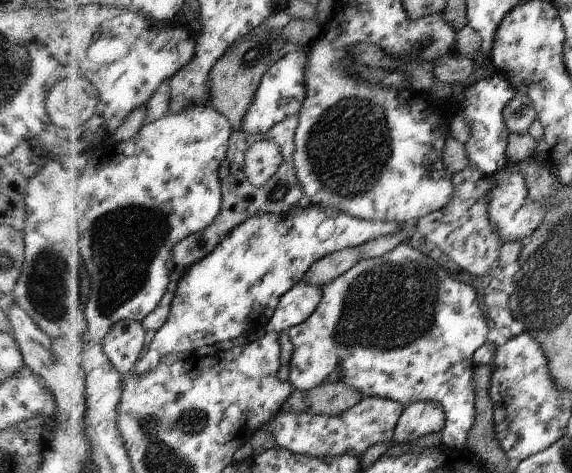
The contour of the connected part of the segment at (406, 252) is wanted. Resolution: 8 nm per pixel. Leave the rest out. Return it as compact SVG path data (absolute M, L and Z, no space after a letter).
M400 242L389 252L377 258L364 258L358 260L346 273L336 278L331 284L323 287L323 299L320 300L316 313L303 324L290 330L291 338L295 343L295 354L291 361L291 377L287 379L295 385L296 390L310 391L316 386L334 382L344 382L351 388L357 389L364 398L386 398L395 402L400 402L404 407L415 402L433 401L443 406L446 411L446 425L442 429L442 441L445 447L464 448L468 432L474 423L474 391L472 391L472 353L478 351L478 347L483 347L486 343L488 333L488 323L482 315L478 293L474 287L470 287L464 281L452 279L444 271L443 266L438 263L438 259L428 255L425 251L419 251L410 244Z

